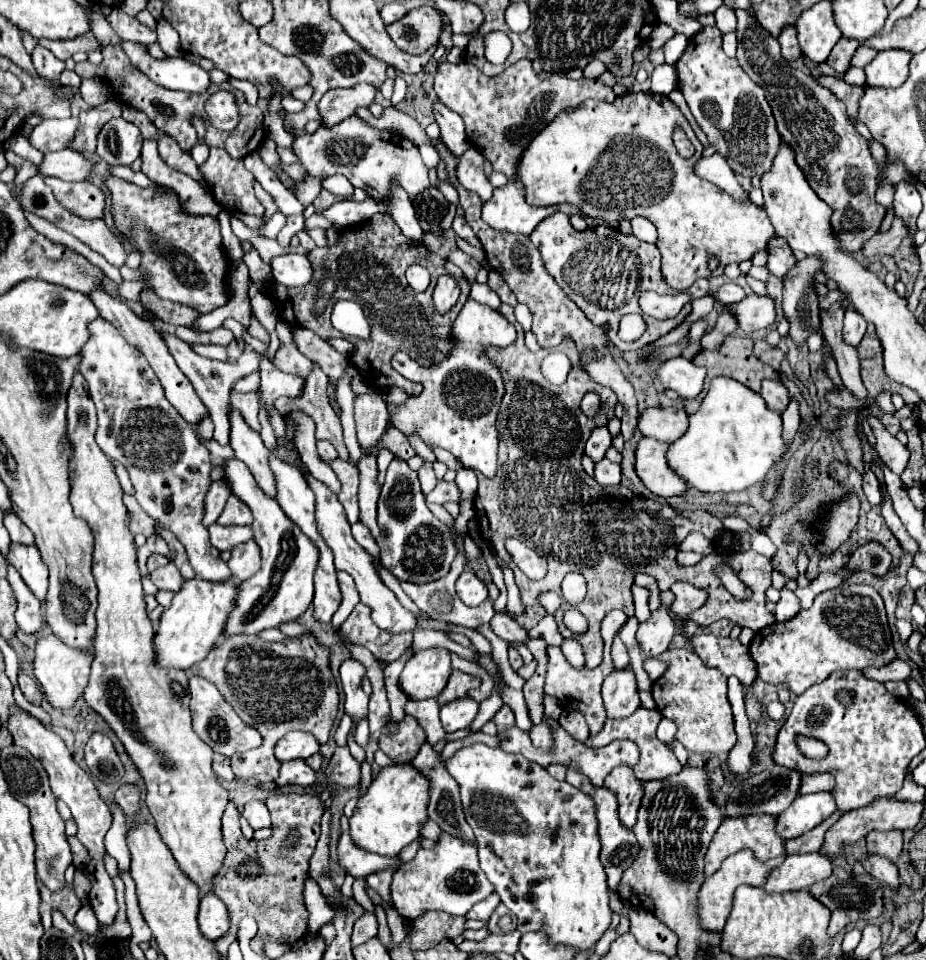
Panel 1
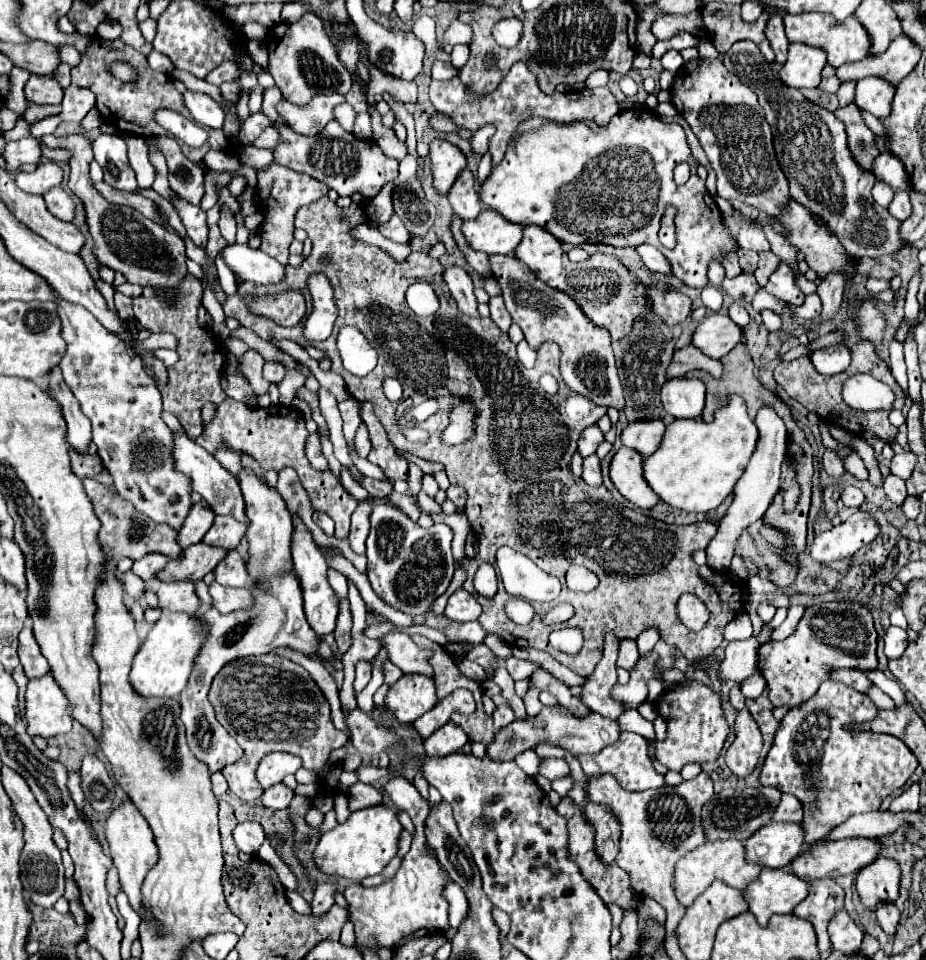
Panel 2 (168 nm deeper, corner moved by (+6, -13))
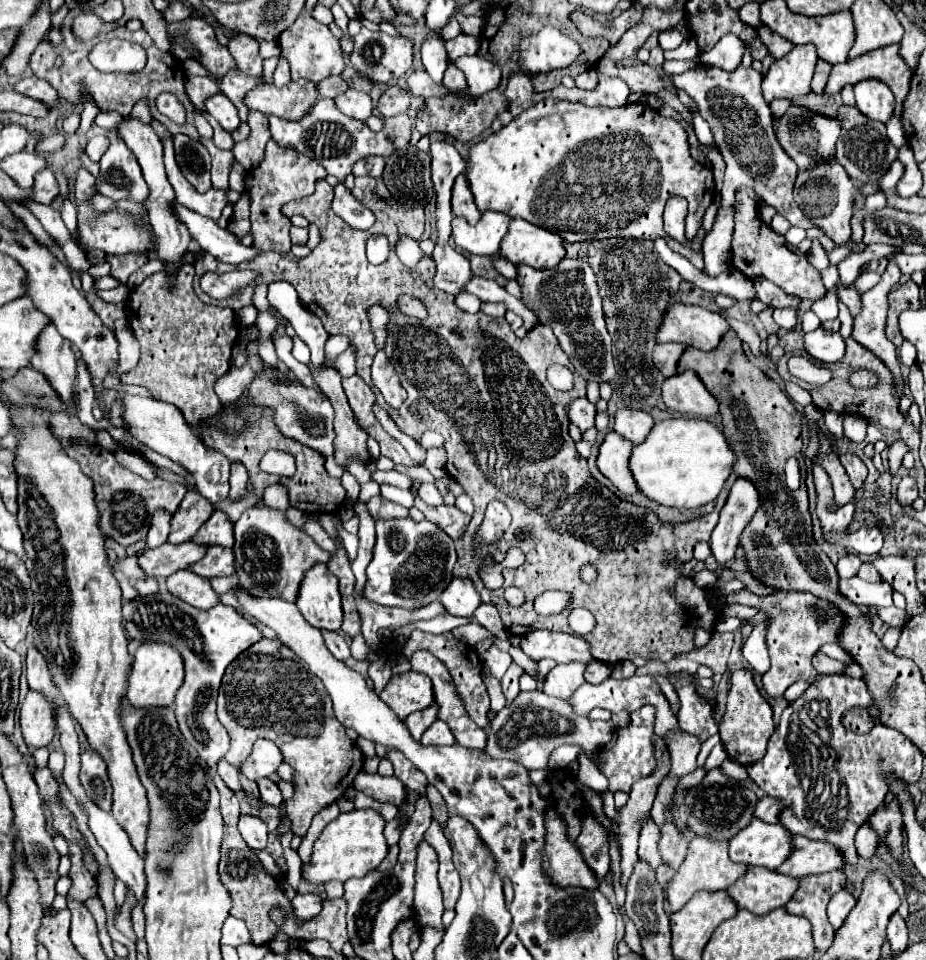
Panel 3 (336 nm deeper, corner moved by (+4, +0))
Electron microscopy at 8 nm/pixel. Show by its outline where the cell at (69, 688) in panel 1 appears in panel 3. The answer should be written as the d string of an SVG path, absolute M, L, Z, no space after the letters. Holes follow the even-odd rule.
M29 688L19 716L27 746L39 748L51 742L51 738L57 732L55 716L57 716L55 702L49 700L49 696L45 696L43 692Z

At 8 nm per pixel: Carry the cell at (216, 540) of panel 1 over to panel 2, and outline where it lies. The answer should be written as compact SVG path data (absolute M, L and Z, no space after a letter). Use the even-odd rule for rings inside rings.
M205 543L191 545L183 549L183 557L179 561L169 561L163 571L155 575L155 579L173 583L173 581L201 581L215 565L227 555L225 549L211 547Z

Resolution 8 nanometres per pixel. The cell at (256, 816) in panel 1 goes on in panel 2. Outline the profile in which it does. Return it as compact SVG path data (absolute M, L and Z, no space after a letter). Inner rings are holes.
M253 821L239 823L233 831L233 837L235 837L235 845L247 855L255 855L259 851L261 843L265 841L263 827L259 823L253 823Z

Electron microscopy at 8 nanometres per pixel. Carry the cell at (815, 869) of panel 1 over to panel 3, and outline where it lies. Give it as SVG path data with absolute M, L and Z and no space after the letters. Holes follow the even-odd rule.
M751 866L745 876L729 886L727 892L739 908L747 908L753 914L767 914L785 906L797 888L797 878L779 874L769 868Z

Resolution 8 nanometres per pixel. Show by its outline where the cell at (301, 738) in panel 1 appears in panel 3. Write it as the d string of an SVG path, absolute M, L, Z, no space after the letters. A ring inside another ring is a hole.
M257 740L253 744L251 756L245 760L241 766L241 774L247 776L249 780L259 780L265 776L271 776L283 762L281 750L275 746L271 740Z

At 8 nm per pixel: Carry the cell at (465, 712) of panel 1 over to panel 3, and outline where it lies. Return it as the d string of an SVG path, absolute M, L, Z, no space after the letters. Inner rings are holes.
M437 720L433 726L427 728L427 732L421 738L421 744L447 744L449 746L449 744L455 744L455 736L443 720Z

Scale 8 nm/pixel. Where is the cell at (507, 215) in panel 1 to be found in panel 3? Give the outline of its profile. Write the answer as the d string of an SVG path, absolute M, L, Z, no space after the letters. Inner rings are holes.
M483 212L481 220L473 226L463 218L453 218L453 238L455 244L471 254L495 256L499 252L501 240L509 230L511 216L503 212Z

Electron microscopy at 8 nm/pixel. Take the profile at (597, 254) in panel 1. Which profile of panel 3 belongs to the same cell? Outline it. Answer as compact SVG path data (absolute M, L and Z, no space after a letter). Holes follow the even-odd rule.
M513 220L499 254L513 264L529 264L537 270L545 270L565 258L565 246L561 236L527 224L525 220Z

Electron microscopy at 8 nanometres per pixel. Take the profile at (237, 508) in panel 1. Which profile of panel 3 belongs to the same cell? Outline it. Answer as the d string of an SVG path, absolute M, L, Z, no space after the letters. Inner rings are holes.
M215 510L213 516L199 528L197 536L193 536L193 540L197 540L197 544L205 544L205 546L233 546L235 538L233 538L233 522L229 520L229 516L223 510Z

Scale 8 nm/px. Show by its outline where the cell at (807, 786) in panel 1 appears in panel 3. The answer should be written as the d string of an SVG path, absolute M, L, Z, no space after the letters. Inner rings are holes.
M765 796L765 798L759 800L759 804L755 808L755 816L761 818L761 820L765 820L765 822L769 822L769 824L777 824L783 808L785 806L783 806L781 800L777 800L773 796Z

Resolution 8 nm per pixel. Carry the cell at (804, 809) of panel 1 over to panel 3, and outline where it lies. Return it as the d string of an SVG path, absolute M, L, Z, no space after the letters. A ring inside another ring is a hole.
M755 818L729 842L729 856L749 866L765 866L777 870L793 852L791 832L783 824L767 824Z

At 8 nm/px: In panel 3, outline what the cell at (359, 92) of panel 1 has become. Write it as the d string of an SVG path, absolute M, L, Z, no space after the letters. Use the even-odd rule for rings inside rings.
M297 80L289 82L287 86L277 88L273 86L257 86L245 96L247 108L261 110L265 114L273 114L285 120L301 120L313 104L319 100L317 84L309 80Z

